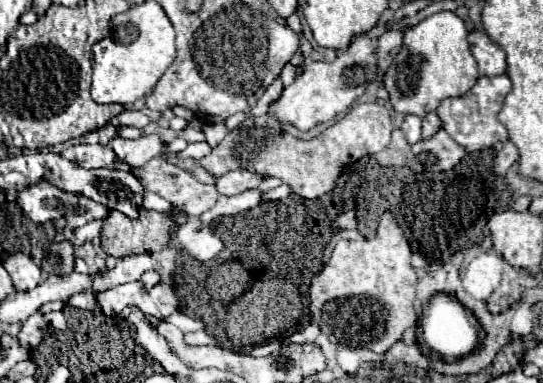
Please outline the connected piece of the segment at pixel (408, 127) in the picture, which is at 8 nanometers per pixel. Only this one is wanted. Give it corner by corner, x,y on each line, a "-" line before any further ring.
407,115
401,125
401,131
403,131
409,145
421,141
421,119
417,115

